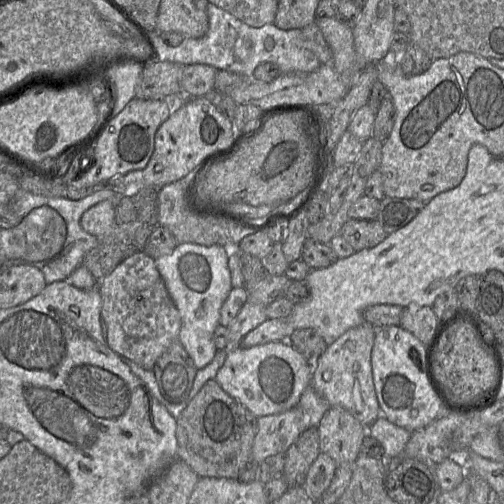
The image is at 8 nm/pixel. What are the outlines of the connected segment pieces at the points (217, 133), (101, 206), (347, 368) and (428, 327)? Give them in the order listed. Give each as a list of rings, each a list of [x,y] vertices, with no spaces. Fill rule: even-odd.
[[[189,97],[157,129],[154,151],[145,168],[114,176],[98,184],[122,196],[135,195],[147,187],[160,189],[184,177],[188,179],[206,161],[231,150],[238,134],[233,123],[206,97]]]
[[[104,200],[86,210],[80,219],[80,224],[87,233],[95,236],[99,243],[112,232],[115,213],[114,203]]]
[[[366,321],[344,332],[328,345],[313,363],[310,383],[314,391],[330,406],[341,407],[349,411],[365,428],[379,417],[379,404],[371,370],[371,349],[374,335],[374,326]]]
[[[410,304],[402,309],[399,326],[428,347],[436,335],[440,322],[429,306]]]

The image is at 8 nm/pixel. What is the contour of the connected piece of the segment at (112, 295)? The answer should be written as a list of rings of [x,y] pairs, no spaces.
[[[143,251],[129,256],[99,282],[99,289],[102,297],[101,315],[107,328],[106,343],[122,358],[152,371],[157,359],[174,341],[178,341],[181,328],[179,311],[155,266],[155,260]]]

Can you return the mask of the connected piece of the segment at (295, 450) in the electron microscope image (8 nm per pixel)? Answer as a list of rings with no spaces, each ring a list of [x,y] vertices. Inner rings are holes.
[[[316,427],[305,429],[285,454],[283,478],[288,488],[304,487],[309,468],[320,451]]]

